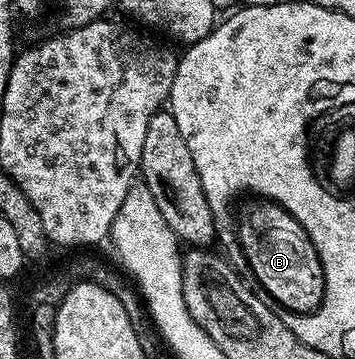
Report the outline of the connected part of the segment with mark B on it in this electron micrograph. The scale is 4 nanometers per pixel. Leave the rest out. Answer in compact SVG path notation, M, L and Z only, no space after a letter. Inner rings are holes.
M265 200L260 204L262 206L255 207L249 214L253 242L245 246L245 258L257 277L256 285L281 310L290 310L292 314L312 314L325 295L325 273L319 252L295 216L288 214L276 202Z

